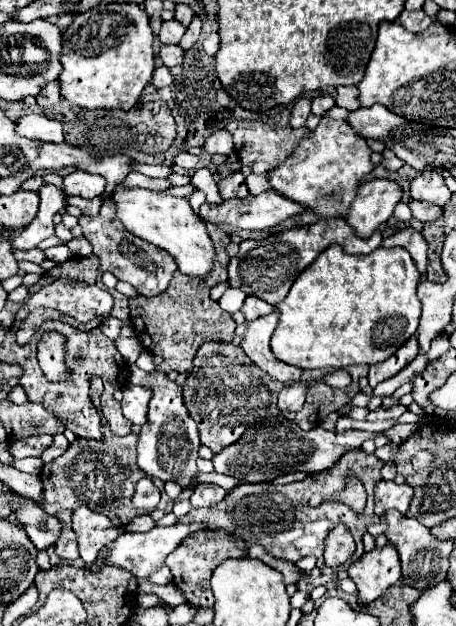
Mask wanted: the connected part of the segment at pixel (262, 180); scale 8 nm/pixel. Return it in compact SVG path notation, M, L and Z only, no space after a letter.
M249 174L249 176L245 178L245 184L247 184L251 196L257 196L257 194L261 194L261 192L265 192L265 190L269 188L267 174Z

